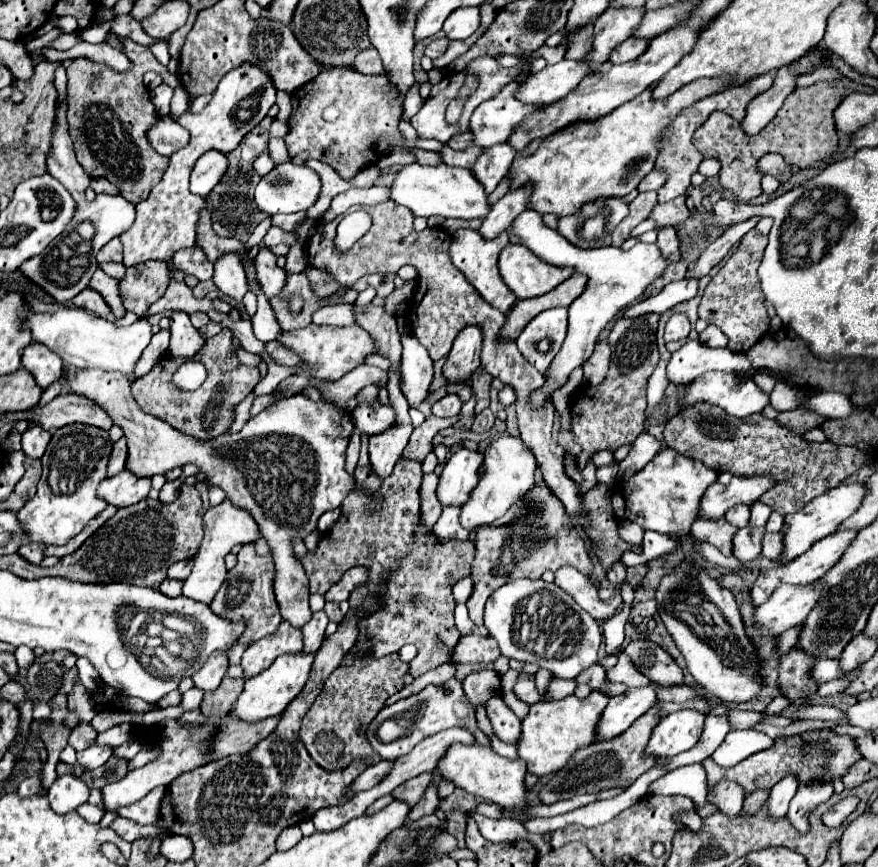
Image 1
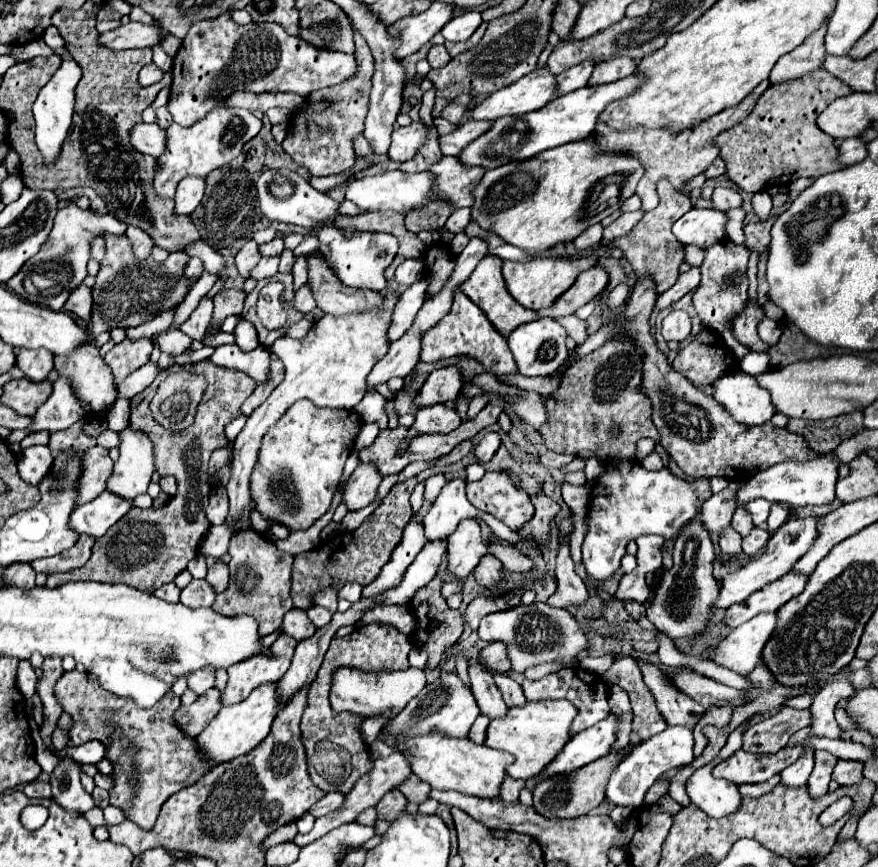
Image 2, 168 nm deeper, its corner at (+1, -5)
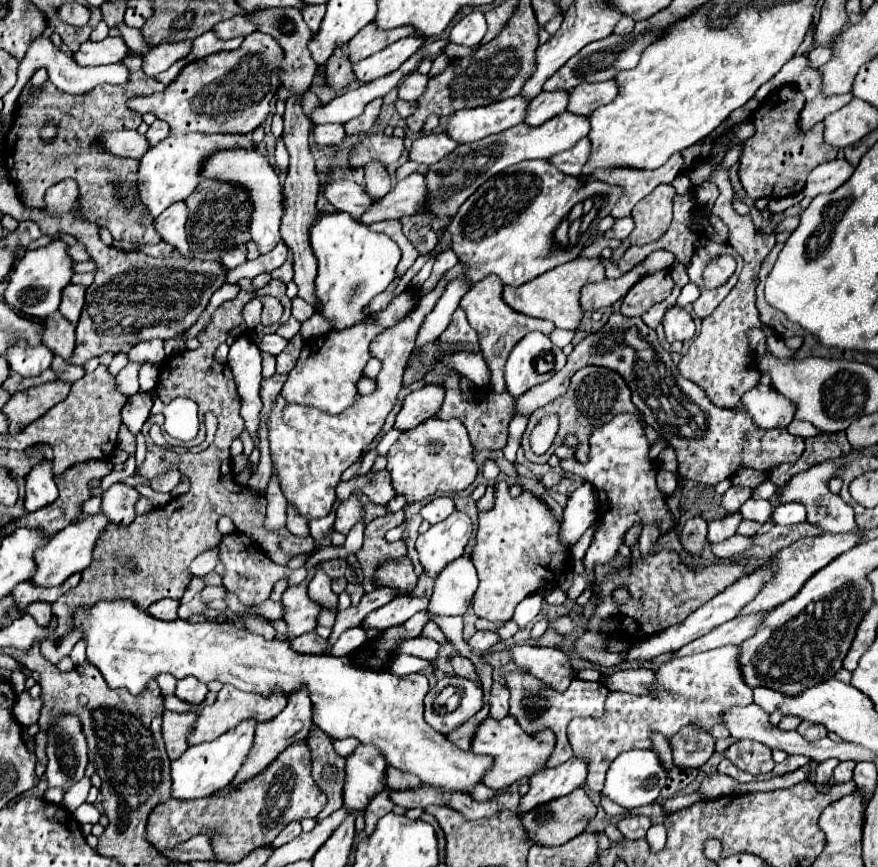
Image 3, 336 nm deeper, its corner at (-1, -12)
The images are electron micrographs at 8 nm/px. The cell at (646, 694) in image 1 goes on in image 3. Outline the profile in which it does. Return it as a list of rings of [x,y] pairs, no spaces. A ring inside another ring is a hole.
[[[572,757],[570,761],[554,767],[542,769],[530,777],[530,791],[520,799],[518,817],[526,815],[544,803],[564,797],[578,789],[586,781],[586,761]]]

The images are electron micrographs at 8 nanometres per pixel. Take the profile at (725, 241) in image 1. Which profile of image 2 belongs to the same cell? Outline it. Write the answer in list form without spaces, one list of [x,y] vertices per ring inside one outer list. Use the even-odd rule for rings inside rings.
[[[694,266],[694,268],[690,268],[688,272],[680,274],[678,282],[676,282],[670,290],[666,290],[664,294],[658,296],[658,300],[656,300],[656,308],[658,308],[658,310],[664,310],[666,306],[672,306],[672,304],[678,302],[684,294],[694,292],[698,284],[700,284],[700,268]]]

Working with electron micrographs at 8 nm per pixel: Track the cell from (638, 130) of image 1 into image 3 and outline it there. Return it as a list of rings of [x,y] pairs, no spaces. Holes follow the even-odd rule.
[[[544,159],[522,161],[490,177],[460,207],[448,227],[452,249],[458,261],[468,267],[466,279],[472,285],[488,275],[496,275],[502,285],[520,287],[576,259],[586,241],[592,239],[598,221],[610,213],[620,193],[622,189],[602,181],[586,181],[586,185],[580,187],[578,177],[560,173]]]

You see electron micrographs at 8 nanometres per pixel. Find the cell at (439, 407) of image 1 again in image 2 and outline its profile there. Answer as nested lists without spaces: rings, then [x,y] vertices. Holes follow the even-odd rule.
[[[434,404],[430,408],[422,408],[416,414],[416,422],[410,426],[410,436],[416,434],[434,434],[434,432],[452,432],[460,424],[460,416],[452,404]]]

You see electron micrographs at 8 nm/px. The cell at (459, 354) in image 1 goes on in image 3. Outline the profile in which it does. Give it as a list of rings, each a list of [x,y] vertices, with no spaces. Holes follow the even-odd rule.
[[[424,385],[422,389],[412,391],[410,395],[406,395],[404,405],[396,415],[394,429],[400,431],[414,429],[422,421],[434,417],[442,401],[444,401],[444,389],[440,385]]]

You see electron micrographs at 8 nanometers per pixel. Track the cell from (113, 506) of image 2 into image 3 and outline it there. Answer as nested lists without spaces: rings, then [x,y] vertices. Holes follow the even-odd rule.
[[[98,513],[94,517],[68,525],[66,529],[58,531],[54,537],[50,537],[50,541],[46,543],[46,549],[42,549],[42,553],[38,553],[38,557],[34,557],[34,561],[38,561],[38,571],[34,573],[30,583],[38,585],[38,587],[56,587],[56,585],[62,585],[70,575],[82,573],[90,565],[92,549],[96,545],[98,535],[102,533],[102,529],[106,525],[108,525],[108,519],[102,513]]]

